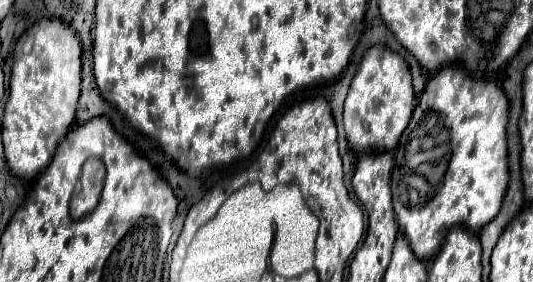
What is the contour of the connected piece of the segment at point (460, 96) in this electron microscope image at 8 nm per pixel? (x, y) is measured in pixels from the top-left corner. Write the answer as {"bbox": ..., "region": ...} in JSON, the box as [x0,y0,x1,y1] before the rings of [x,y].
{"bbox":[393,67,509,259],"region":[[[445,67],[425,87],[419,105],[413,113],[409,127],[401,139],[413,139],[413,131],[433,115],[441,123],[441,131],[449,135],[449,167],[445,167],[445,179],[441,179],[441,191],[425,203],[425,207],[405,207],[397,195],[393,195],[393,209],[397,223],[417,259],[433,259],[445,241],[445,235],[453,225],[467,227],[469,231],[481,231],[501,209],[501,201],[509,183],[507,165],[507,111],[509,103],[503,91],[493,81],[475,81],[465,71]]]}

